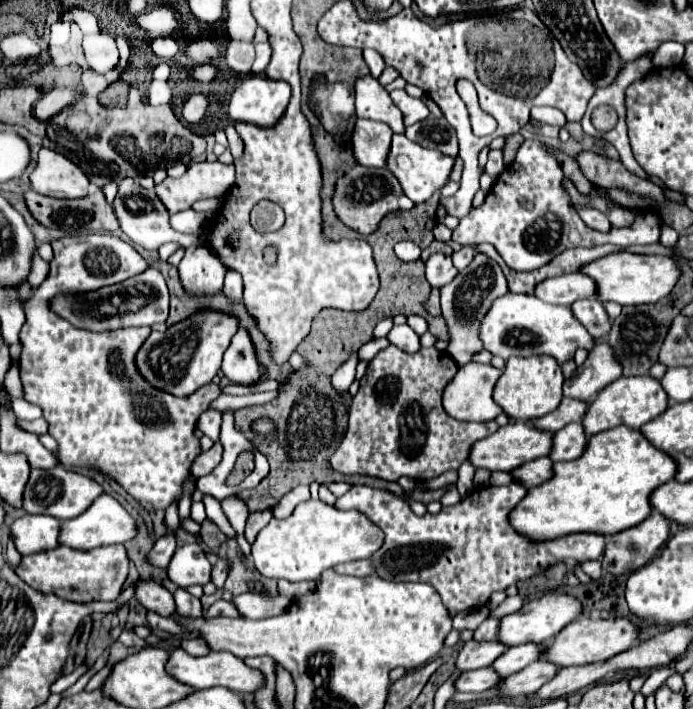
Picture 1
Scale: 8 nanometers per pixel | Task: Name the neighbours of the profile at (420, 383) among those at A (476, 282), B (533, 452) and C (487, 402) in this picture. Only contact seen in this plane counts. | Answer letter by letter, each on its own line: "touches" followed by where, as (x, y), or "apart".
A: touches (451, 357)
B: touches (480, 439)
C: touches (450, 414)

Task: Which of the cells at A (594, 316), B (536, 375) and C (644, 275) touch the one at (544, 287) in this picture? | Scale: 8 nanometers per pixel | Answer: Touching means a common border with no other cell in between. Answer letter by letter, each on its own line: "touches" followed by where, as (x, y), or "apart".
A: touches (581, 299)
B: apart
C: touches (592, 279)

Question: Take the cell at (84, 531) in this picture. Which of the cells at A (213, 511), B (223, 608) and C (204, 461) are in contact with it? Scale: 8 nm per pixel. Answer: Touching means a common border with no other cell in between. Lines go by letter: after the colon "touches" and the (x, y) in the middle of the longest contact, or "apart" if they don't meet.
A: apart
B: apart
C: apart

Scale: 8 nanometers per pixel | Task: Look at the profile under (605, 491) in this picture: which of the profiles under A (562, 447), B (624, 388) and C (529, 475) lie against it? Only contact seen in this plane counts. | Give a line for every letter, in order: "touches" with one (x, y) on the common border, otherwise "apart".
A: touches (576, 456)
B: touches (615, 427)
C: touches (544, 481)

